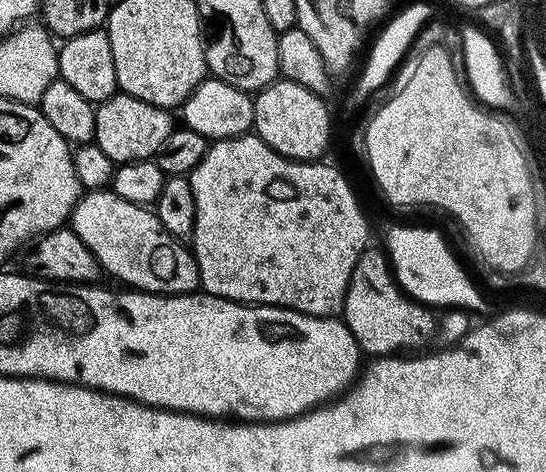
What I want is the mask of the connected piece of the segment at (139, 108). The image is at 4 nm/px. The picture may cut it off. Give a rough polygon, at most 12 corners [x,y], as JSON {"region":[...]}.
{"region":[[116,93],[95,108],[94,143],[116,163],[158,155],[164,108]]}

